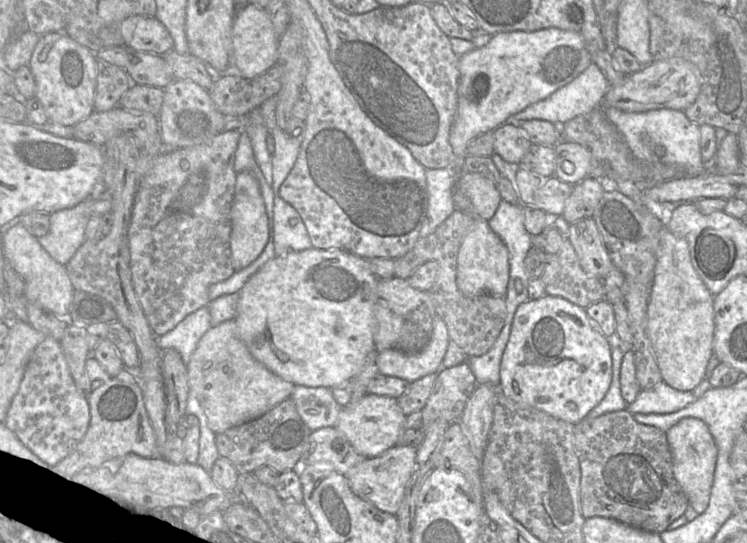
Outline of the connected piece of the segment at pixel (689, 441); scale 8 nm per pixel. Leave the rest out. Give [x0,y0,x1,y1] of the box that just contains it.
[666,417,717,513]

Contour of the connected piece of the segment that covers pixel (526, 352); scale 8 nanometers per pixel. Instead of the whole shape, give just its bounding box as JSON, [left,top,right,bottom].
[500,295,612,425]

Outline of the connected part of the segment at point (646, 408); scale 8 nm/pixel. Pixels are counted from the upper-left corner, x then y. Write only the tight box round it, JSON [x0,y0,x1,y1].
[625,381,695,414]

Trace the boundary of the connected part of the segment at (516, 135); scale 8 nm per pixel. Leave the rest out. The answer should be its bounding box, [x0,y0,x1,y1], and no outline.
[493,123,531,164]

